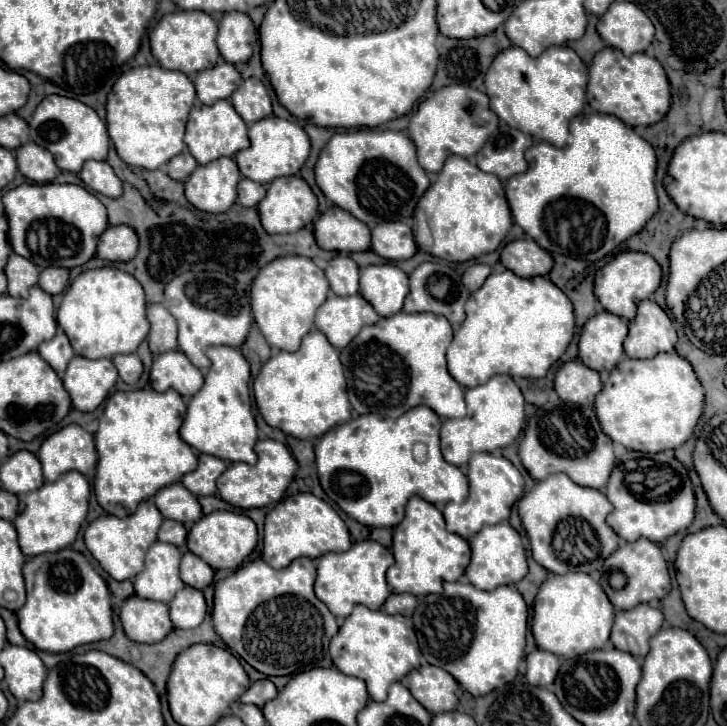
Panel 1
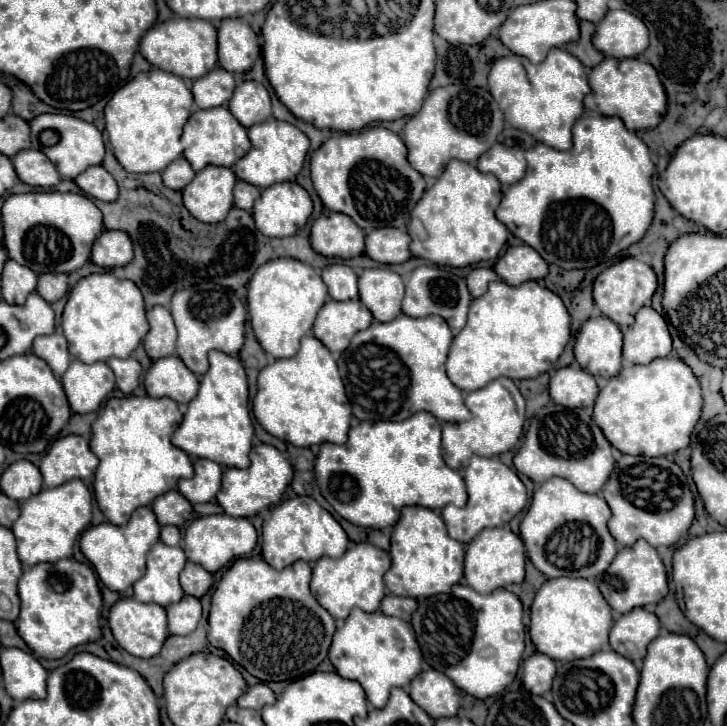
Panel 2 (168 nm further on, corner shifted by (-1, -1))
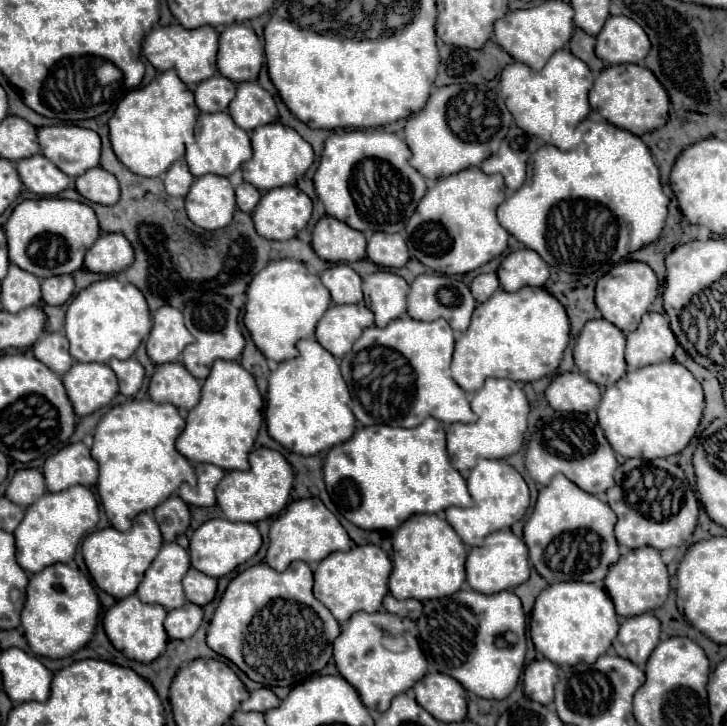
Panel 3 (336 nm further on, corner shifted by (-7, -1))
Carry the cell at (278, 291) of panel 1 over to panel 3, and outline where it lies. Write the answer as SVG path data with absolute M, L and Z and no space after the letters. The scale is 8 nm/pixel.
M276 260L262 268L248 284L246 298L244 326L248 328L256 348L268 360L276 362L298 356L296 342L314 336L318 320L330 306L330 292L322 286L320 278L296 260Z

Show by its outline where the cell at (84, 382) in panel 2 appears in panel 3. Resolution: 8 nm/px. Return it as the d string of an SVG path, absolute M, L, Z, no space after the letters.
M76 362L62 378L74 412L82 418L112 402L118 394L116 374L108 364Z

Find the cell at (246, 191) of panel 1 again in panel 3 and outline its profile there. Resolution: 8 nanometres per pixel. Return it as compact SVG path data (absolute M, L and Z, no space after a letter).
M244 182L236 188L236 204L242 212L252 212L254 206L260 202L260 196L262 196L260 190L250 186L248 182Z

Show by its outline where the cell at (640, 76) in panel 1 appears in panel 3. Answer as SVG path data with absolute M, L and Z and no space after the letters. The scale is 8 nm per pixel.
M618 64L608 66L598 74L594 88L590 90L590 106L598 110L600 116L606 118L610 124L642 136L666 124L670 100L662 84L648 68L636 64Z

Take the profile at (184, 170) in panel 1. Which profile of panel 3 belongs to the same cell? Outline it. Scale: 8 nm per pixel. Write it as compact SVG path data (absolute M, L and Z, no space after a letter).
M184 160L174 162L164 176L164 186L166 186L166 192L170 196L186 196L192 182L194 182L194 176L190 174Z

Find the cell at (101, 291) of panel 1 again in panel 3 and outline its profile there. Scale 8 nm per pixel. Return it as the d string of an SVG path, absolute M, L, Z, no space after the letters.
M110 276L84 288L68 306L66 338L70 342L70 356L76 362L108 362L110 358L128 360L134 356L140 342L150 334L150 310L142 292L130 284Z

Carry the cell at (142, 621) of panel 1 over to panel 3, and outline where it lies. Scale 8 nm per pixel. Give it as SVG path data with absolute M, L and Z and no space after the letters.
M136 594L118 600L102 618L102 626L106 636L110 638L112 646L120 650L124 656L138 660L138 662L152 662L156 660L168 644L168 636L164 630L166 610L158 604L144 604Z

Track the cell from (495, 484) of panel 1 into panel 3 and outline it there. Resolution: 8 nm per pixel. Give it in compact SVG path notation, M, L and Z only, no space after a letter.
M480 458L466 482L474 504L470 508L446 508L446 520L466 546L480 546L488 534L510 528L524 518L530 504L530 490L524 478L506 460Z

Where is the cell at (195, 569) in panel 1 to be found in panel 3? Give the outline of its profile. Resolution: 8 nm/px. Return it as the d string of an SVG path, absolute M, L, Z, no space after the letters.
M190 568L182 580L186 598L196 606L206 606L216 596L216 580Z

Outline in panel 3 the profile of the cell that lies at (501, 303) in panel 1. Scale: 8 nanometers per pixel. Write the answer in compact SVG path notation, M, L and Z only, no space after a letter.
M526 286L518 292L496 290L494 296L490 296L486 302L476 306L468 330L462 332L460 338L456 340L454 360L452 360L452 378L464 392L480 390L486 378L510 378L514 382L540 380L542 376L548 376L558 368L562 354L568 346L568 338L570 338L570 322L568 322L566 310L544 288Z

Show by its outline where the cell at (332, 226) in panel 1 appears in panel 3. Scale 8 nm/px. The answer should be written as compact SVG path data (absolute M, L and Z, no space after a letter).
M324 216L312 232L312 248L326 262L356 262L366 256L366 238L344 222Z

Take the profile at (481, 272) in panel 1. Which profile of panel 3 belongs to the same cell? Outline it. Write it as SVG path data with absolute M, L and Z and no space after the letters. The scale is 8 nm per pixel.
M480 274L470 284L470 290L472 290L474 300L478 304L484 302L484 300L488 300L498 288L500 288L500 282L498 282L498 276L496 274Z

